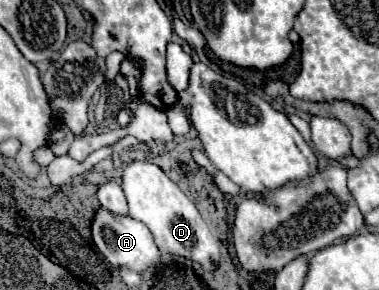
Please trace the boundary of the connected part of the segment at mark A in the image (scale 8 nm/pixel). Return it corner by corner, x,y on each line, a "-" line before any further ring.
100,209
92,221
92,237
100,253
116,267
126,267
136,273
144,273
148,267
160,263
160,251
152,239
148,227
132,217
116,217
108,209

